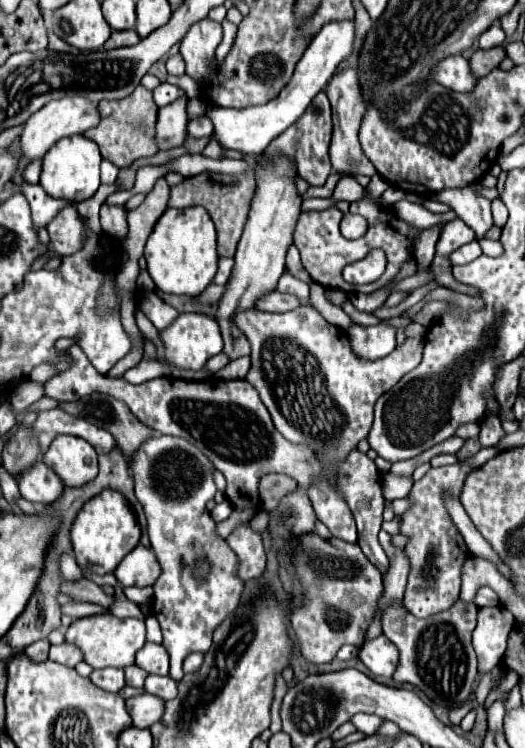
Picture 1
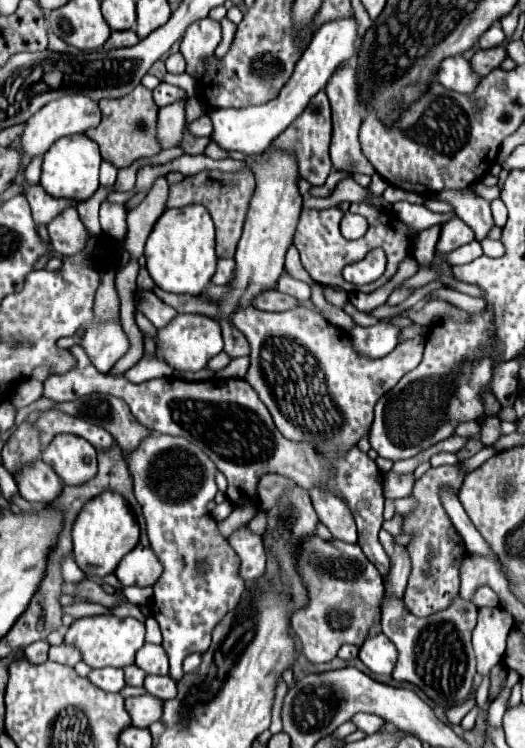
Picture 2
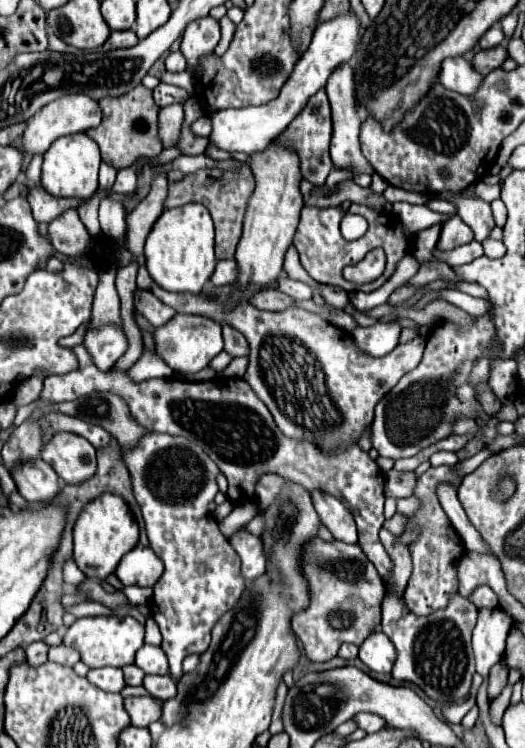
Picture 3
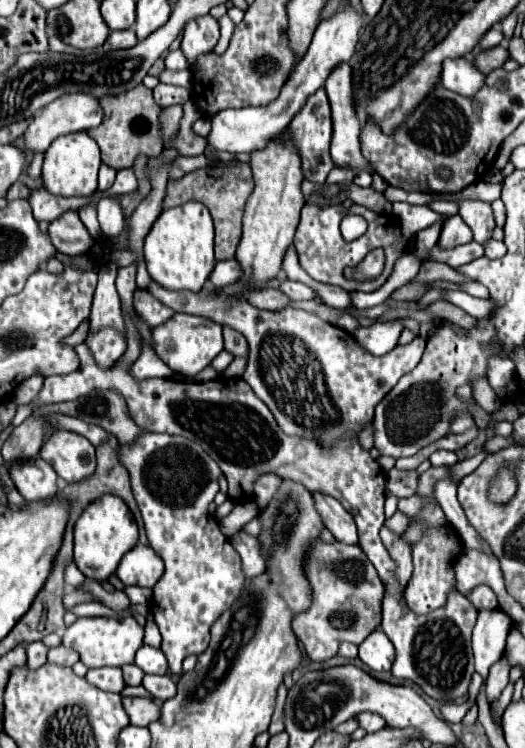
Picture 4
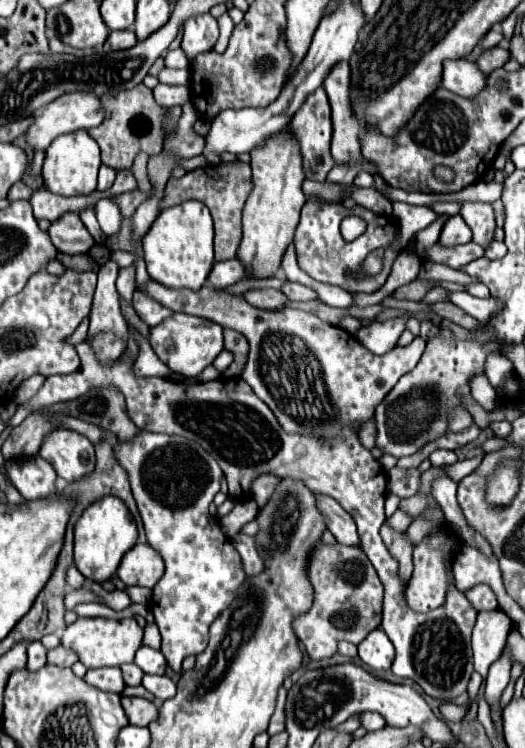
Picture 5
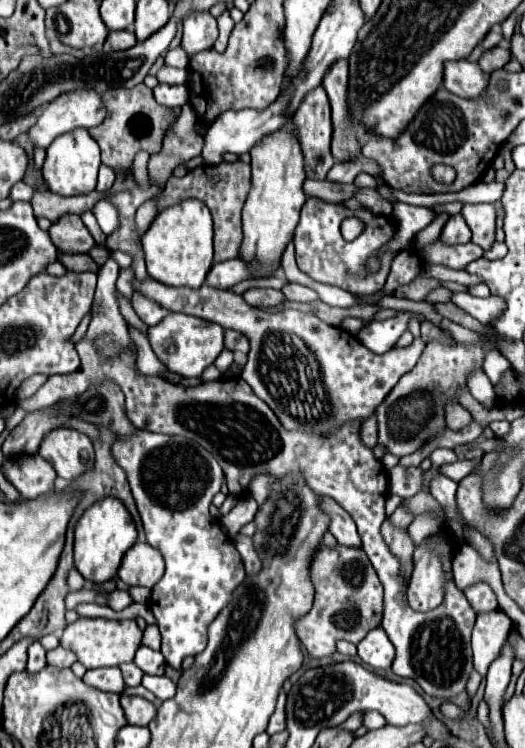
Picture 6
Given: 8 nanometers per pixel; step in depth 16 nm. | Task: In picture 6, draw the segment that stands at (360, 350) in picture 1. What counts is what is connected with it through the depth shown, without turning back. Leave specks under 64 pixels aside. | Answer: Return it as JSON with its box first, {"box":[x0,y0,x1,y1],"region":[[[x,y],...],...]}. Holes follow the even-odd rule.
{"box":[358,312,418,354],"region":[[[400,312],[388,320],[372,320],[364,330],[360,330],[358,340],[372,352],[384,354],[388,352],[396,340],[408,330],[408,320],[418,318],[414,312]]]}

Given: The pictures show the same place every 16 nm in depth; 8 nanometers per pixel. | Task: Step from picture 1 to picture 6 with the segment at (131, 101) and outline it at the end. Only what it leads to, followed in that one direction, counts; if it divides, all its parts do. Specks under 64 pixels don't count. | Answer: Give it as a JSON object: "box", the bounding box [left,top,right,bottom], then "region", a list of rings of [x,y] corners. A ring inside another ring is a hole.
{"box":[90,84,174,168],"region":[[[138,84],[136,88],[108,90],[102,100],[108,110],[106,120],[100,126],[90,128],[90,136],[102,150],[102,164],[110,168],[130,168],[134,156],[140,150],[146,150],[150,154],[160,152],[164,132],[174,120],[174,112],[170,108],[164,108],[162,104],[156,104],[154,94],[146,84]]]}

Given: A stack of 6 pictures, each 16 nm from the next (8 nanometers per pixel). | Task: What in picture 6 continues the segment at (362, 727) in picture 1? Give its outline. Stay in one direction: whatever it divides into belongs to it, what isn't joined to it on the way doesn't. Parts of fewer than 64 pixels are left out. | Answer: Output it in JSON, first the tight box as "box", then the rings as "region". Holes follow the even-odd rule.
{"box":[363,711,386,730],"region":[[[368,711],[363,716],[363,725],[368,730],[374,730],[386,725],[385,718],[377,711]]]}

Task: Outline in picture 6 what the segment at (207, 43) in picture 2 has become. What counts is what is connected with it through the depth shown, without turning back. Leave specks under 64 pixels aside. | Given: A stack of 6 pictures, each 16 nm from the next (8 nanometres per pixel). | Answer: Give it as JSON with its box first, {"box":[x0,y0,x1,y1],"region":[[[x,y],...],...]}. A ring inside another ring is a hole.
{"box":[182,12,218,56],"region":[[[196,12],[196,14],[184,18],[182,48],[188,52],[188,56],[192,56],[200,50],[212,48],[216,38],[218,38],[216,18],[210,16],[210,12]]]}

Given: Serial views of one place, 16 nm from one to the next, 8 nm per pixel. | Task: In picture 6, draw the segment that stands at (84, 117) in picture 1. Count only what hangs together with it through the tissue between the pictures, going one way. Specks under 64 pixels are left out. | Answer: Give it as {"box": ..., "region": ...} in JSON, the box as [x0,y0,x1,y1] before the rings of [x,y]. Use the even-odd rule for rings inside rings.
{"box":[28,92,106,148],"region":[[[66,92],[44,106],[36,124],[28,130],[28,136],[34,146],[48,148],[56,136],[80,126],[98,126],[104,116],[106,108],[98,92]]]}

